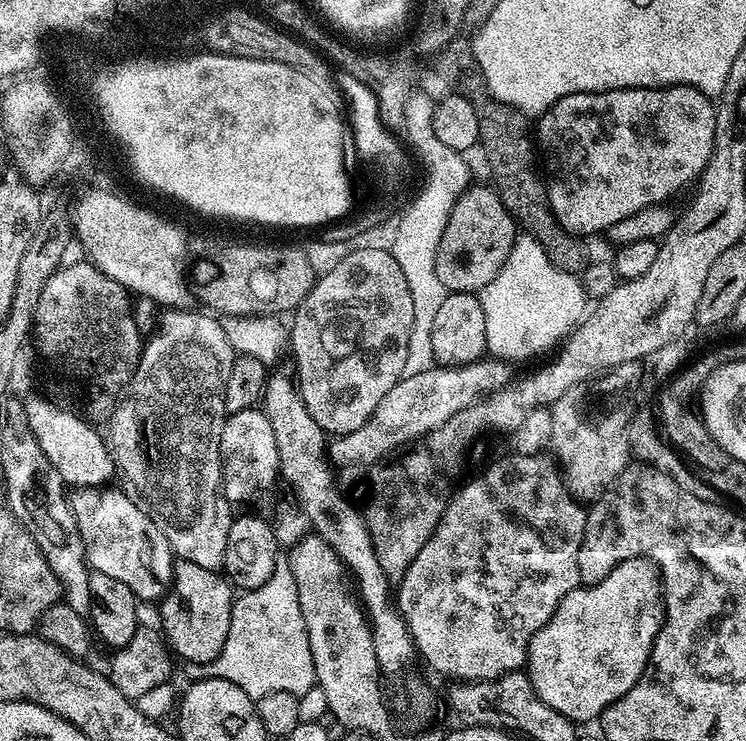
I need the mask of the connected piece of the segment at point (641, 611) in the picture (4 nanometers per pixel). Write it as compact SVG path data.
M635 556L629 560L624 560L622 563L614 565L610 574L606 574L606 578L602 578L597 584L575 588L570 594L566 594L566 598L562 598L562 602L554 610L554 614L546 622L546 626L542 626L542 630L538 630L538 634L534 634L534 638L528 643L528 659L526 661L528 680L534 686L538 698L542 698L542 702L546 702L546 706L558 710L558 714L562 714L568 720L573 722L581 722L580 720L599 721L600 715L611 704L618 702L618 698L626 695L638 682L638 678L642 678L644 668L648 665L648 656L652 653L652 642L656 639L656 632L660 629L661 623L662 585L659 567L645 556Z

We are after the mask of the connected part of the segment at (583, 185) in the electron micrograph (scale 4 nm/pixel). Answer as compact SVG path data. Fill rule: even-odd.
M670 84L666 88L615 88L609 92L580 92L559 98L558 102L554 102L554 106L540 113L535 124L534 140L542 153L542 164L546 169L548 207L552 209L556 221L567 232L581 238L589 238L588 236L594 235L595 232L607 233L608 228L614 226L614 222L622 222L622 218L630 218L630 214L638 214L638 210L668 202L675 192L682 191L687 184L695 185L699 181L714 146L716 104L713 97L702 94L689 84Z

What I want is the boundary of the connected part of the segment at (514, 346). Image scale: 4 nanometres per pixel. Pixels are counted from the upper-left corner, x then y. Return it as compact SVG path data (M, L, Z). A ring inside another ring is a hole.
M530 234L517 235L502 270L478 295L486 314L488 352L509 362L528 360L547 348L555 349L586 315L581 277L555 268L544 247Z

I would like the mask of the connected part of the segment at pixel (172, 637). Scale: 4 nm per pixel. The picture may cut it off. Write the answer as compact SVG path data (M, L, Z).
M177 559L172 565L172 586L158 604L159 627L170 648L172 643L171 651L178 652L186 660L196 662L212 662L216 659L230 631L233 601L233 585L219 571Z

